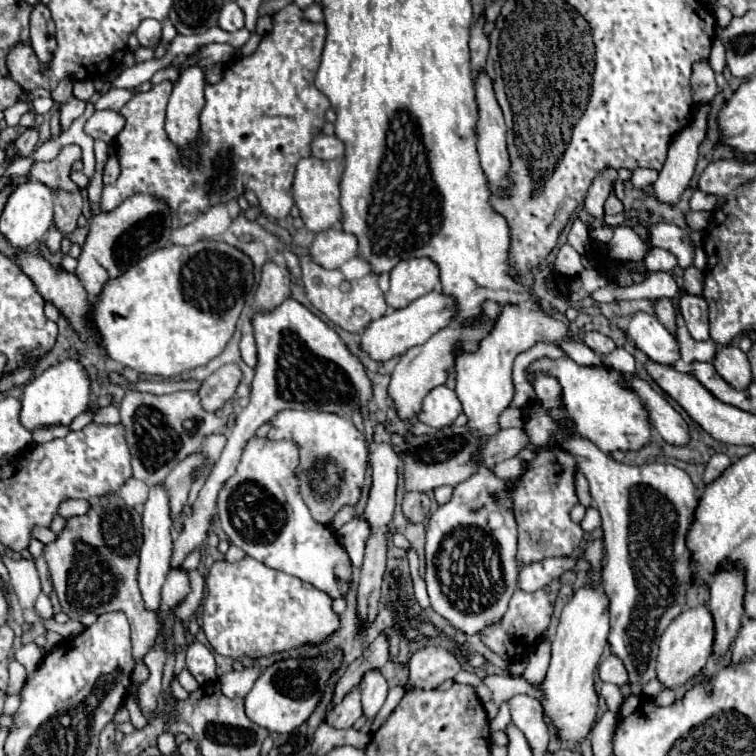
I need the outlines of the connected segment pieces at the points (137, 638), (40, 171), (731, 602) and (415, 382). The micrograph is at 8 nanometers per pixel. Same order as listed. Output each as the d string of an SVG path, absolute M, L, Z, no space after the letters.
M106 493L98 497L96 501L90 501L90 507L84 515L74 515L66 519L66 527L58 533L56 541L44 545L44 559L48 563L54 591L58 595L58 601L66 613L84 615L88 611L92 613L108 613L108 611L122 611L126 613L130 627L132 627L132 653L136 659L136 667L132 673L132 687L130 693L136 695L136 685L142 683L148 677L148 669L142 665L142 657L148 653L148 649L154 645L154 639L158 635L156 625L156 613L146 611L142 603L142 595L136 581L136 569L138 569L138 549L142 547L142 517L136 513L134 507L126 505L122 497L116 493Z
M78 145L62 147L62 151L58 153L56 159L52 159L48 163L34 163L28 177L36 177L44 185L48 185L54 193L60 193L60 191L74 193L74 189L78 189L78 185L72 183L72 179L70 179L70 167L78 159L80 159Z
M736 567L716 573L710 585L708 609L714 617L714 655L724 657L730 649L744 615L744 575Z
M486 301L484 303L484 317L488 319L486 323L464 325L464 323L456 321L456 323L448 325L446 329L438 331L424 345L412 347L404 353L404 357L394 367L392 379L390 379L390 385L388 385L388 397L390 397L390 401L392 401L400 419L414 421L418 417L418 413L422 411L422 399L426 397L426 393L430 393L430 389L446 383L448 369L454 367L454 349L456 349L456 345L462 345L466 351L474 351L478 347L478 341L490 331L490 325L498 317L498 313L500 313L500 305L494 303L494 301Z

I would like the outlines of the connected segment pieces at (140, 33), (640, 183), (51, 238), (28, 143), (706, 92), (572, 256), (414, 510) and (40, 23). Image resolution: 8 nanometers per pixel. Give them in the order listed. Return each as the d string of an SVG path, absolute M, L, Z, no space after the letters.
M146 19L136 29L140 47L156 47L160 41L160 35L162 35L162 23L156 19Z
M634 169L630 175L630 185L634 189L646 189L656 181L656 177L658 177L658 171L654 169Z
M52 225L52 227L48 229L48 233L44 235L44 241L46 241L46 245L48 245L50 251L58 251L62 237L64 237L64 235L60 233L60 229L58 229L56 225Z
M26 129L18 139L16 139L16 155L14 157L24 157L24 155L32 155L34 147L38 141L38 131L36 129Z
M708 61L694 65L692 91L694 91L694 103L696 105L710 101L720 91L718 85L716 85L716 79L714 79L714 71L710 69Z
M562 245L560 251L558 251L554 269L556 269L556 273L566 275L566 277L574 277L574 275L578 275L578 273L584 269L582 263L580 263L580 253L574 251L570 245Z
M410 491L404 495L402 511L410 521L414 521L414 523L424 521L424 517L428 515L428 509L430 509L430 497L426 493Z
M42 3L34 5L32 15L30 15L30 43L32 43L38 59L42 63L48 63L48 59L56 47L56 39L54 39L54 21L50 17L48 7Z

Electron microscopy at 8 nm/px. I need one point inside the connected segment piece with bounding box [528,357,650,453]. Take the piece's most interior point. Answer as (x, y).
(599, 406)

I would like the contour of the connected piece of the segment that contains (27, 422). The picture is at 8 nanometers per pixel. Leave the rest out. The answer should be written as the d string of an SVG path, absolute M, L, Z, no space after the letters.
M64 359L24 385L24 395L20 399L22 401L20 421L30 431L52 425L70 425L74 417L78 417L88 409L88 399L90 399L90 379L84 367L74 359Z

